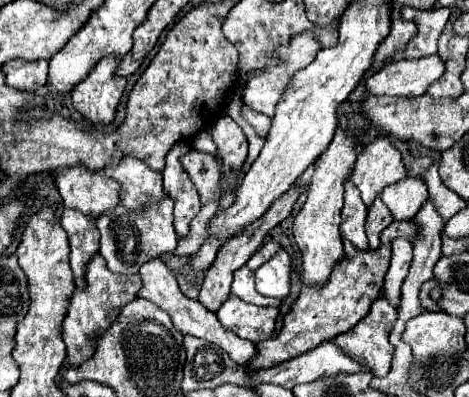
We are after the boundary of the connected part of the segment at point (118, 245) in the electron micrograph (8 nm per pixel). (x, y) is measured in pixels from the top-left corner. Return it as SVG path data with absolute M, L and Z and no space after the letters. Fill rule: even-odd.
M162 198L158 204L148 206L142 214L128 210L126 206L118 206L114 212L104 212L98 220L100 232L100 256L106 260L108 270L116 274L138 274L140 266L148 260L158 258L160 254L174 252L178 244L178 236L172 224L174 200Z

